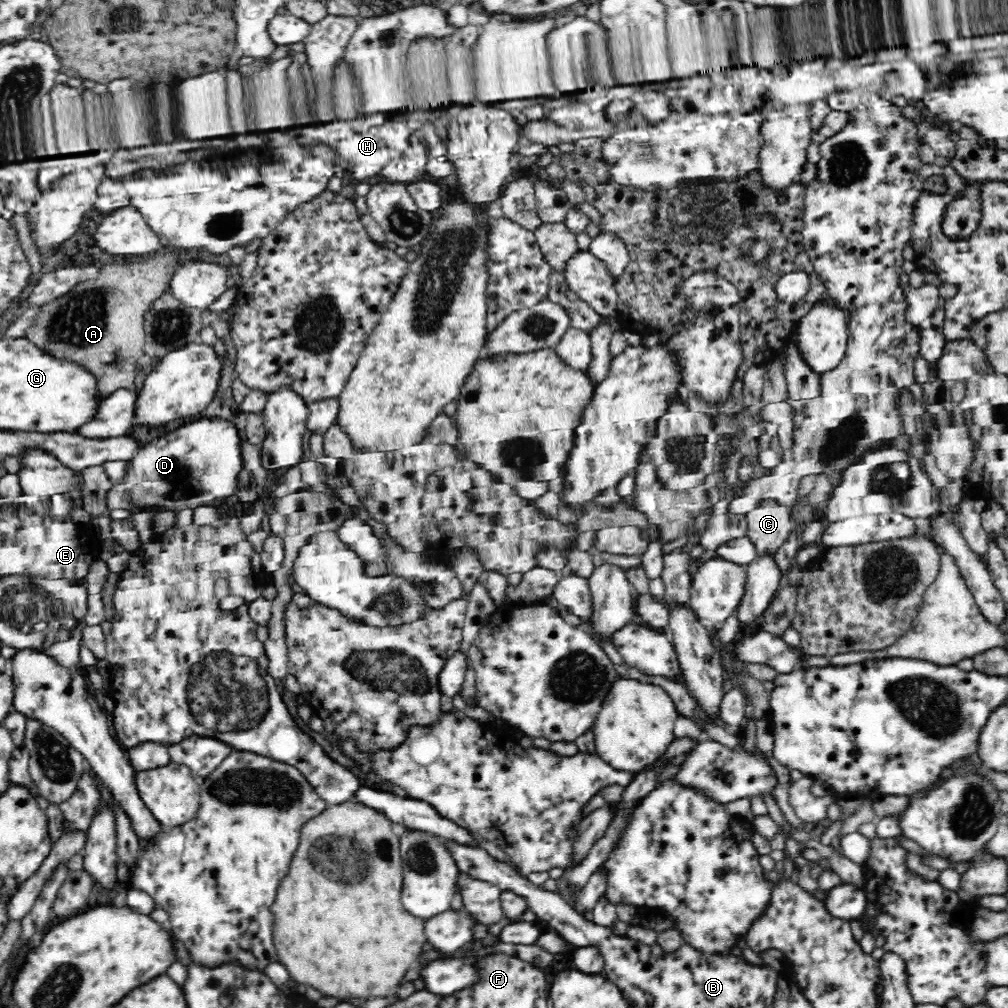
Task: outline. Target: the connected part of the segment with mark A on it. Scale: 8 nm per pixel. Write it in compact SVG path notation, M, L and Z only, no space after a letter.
M163 246L160 251L146 255L146 258L140 262L122 262L122 264L102 266L96 278L78 282L60 298L32 309L26 314L31 318L31 323L24 329L24 337L40 350L44 350L48 356L58 358L58 360L68 360L72 364L82 366L86 372L90 372L96 378L94 396L100 400L120 389L135 392L136 386L133 383L136 360L144 353L143 346L146 342L145 317L155 302L164 293L170 291L172 278L176 270L181 267L180 256L188 254L174 246Z

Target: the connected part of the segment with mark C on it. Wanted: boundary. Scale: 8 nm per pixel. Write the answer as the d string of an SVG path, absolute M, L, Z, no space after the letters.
M762 499L744 516L747 535L756 545L758 554L776 552L797 528L792 520L791 507L784 506L778 499Z

